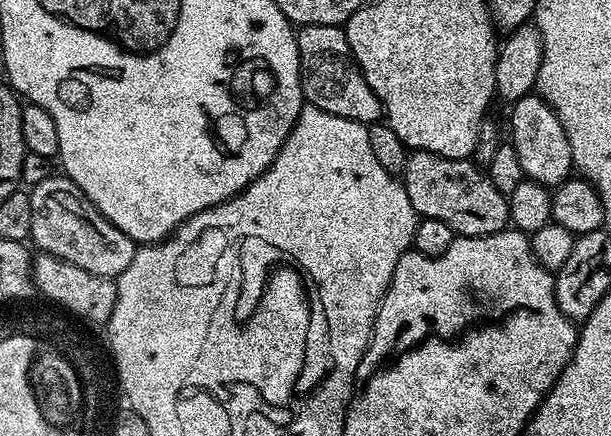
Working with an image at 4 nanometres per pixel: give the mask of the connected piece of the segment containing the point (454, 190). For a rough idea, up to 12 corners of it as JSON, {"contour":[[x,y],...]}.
{"contour":[[410,151],[418,217],[457,236],[506,231],[508,199],[472,159]]}

